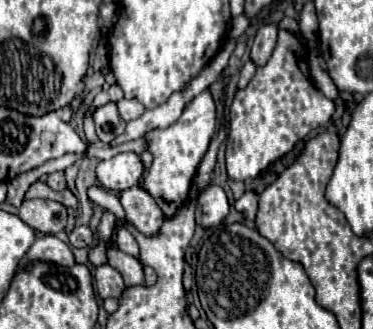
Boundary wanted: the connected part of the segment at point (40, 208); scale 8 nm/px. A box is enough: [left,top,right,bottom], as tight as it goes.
[19,200,67,234]

